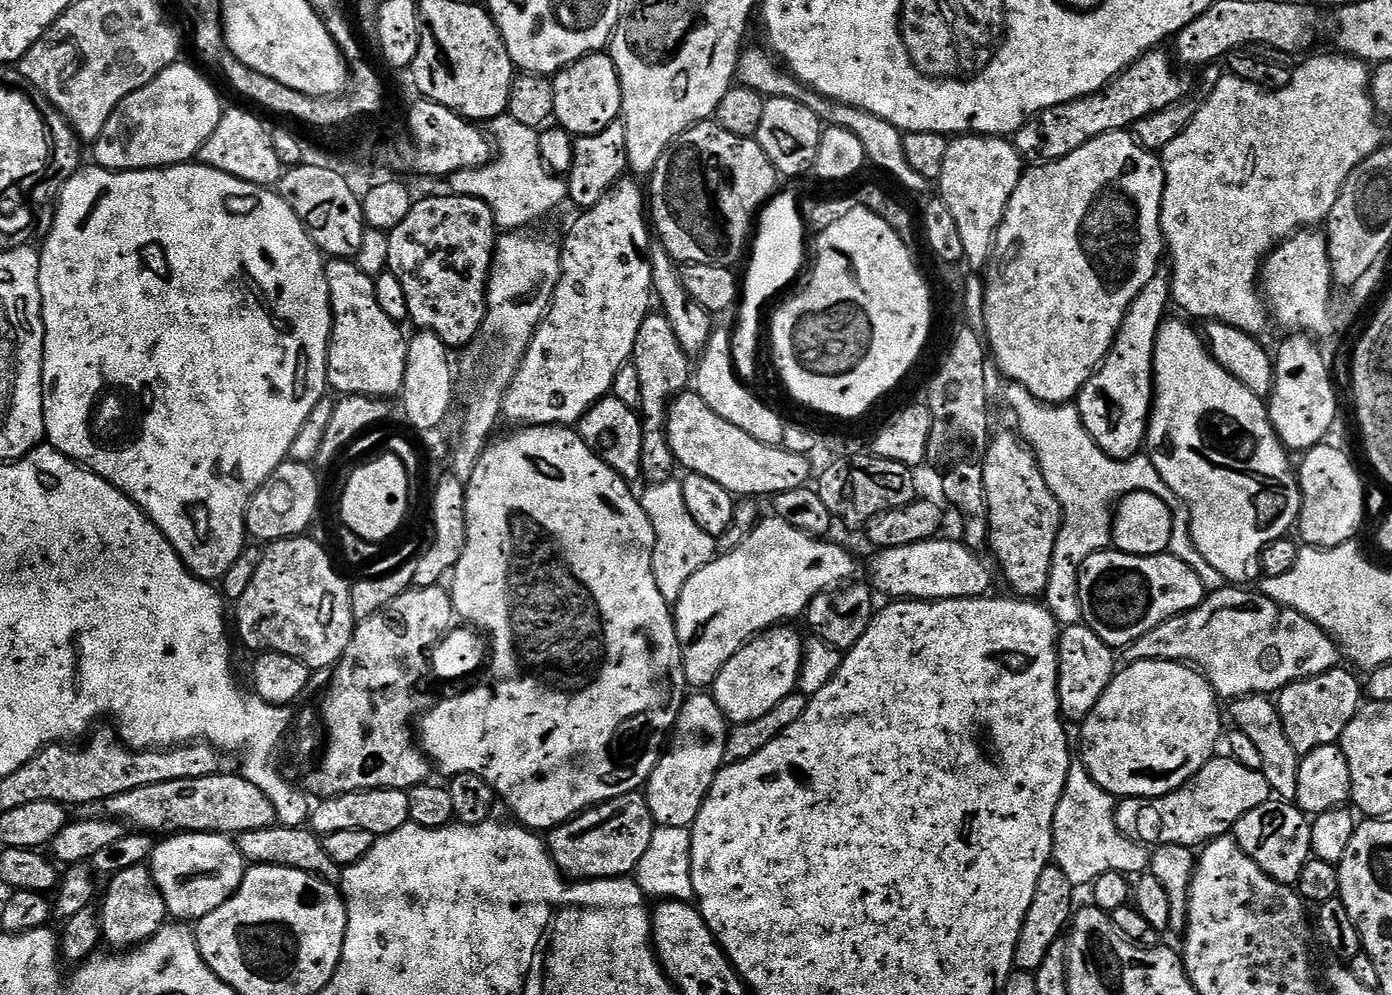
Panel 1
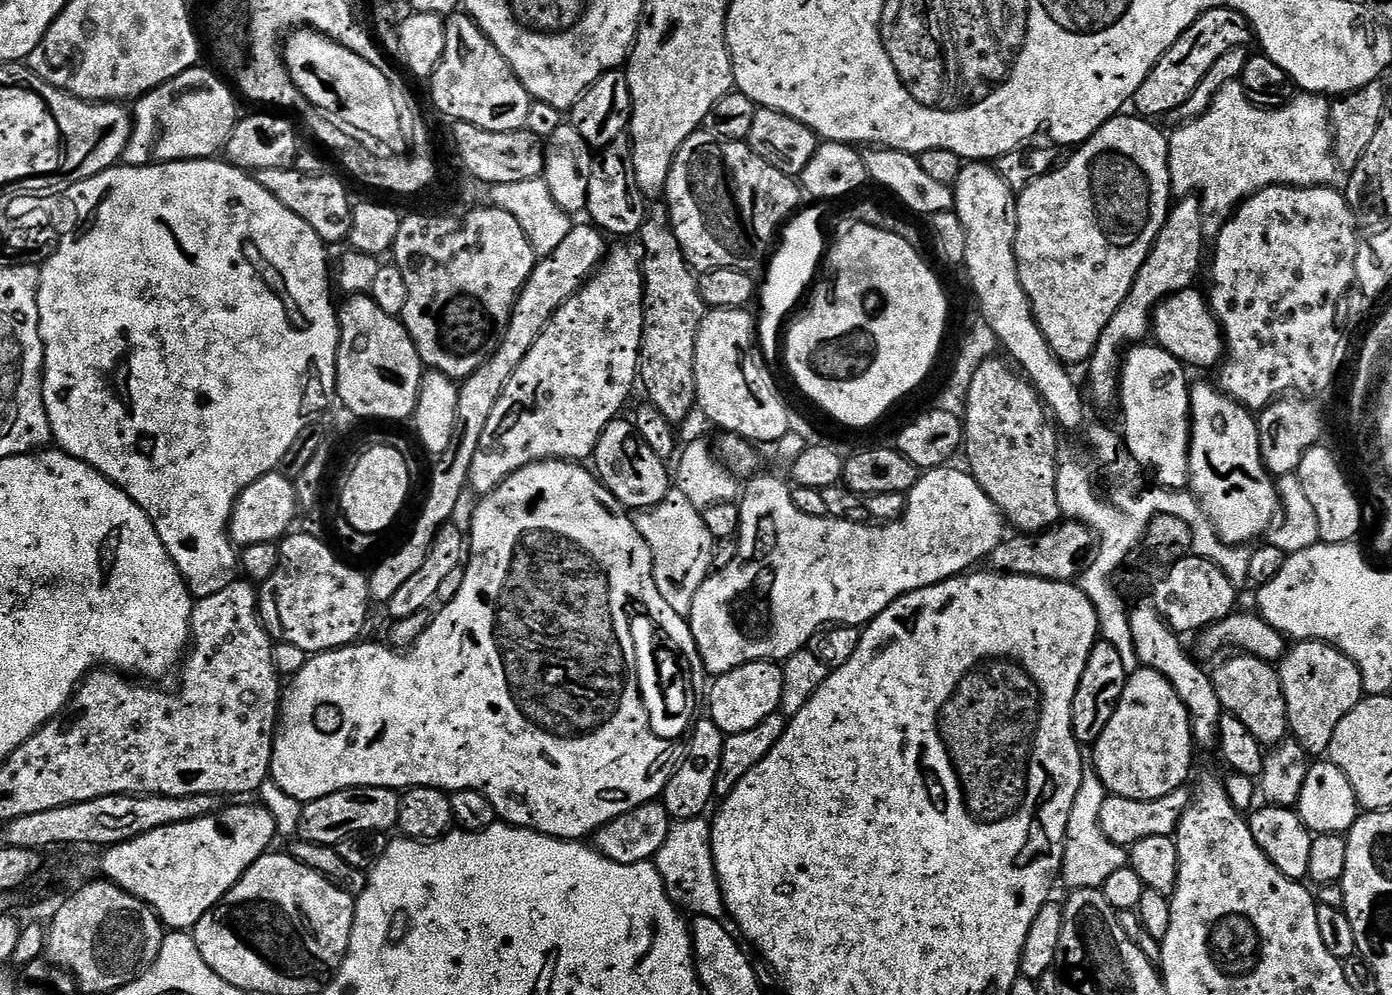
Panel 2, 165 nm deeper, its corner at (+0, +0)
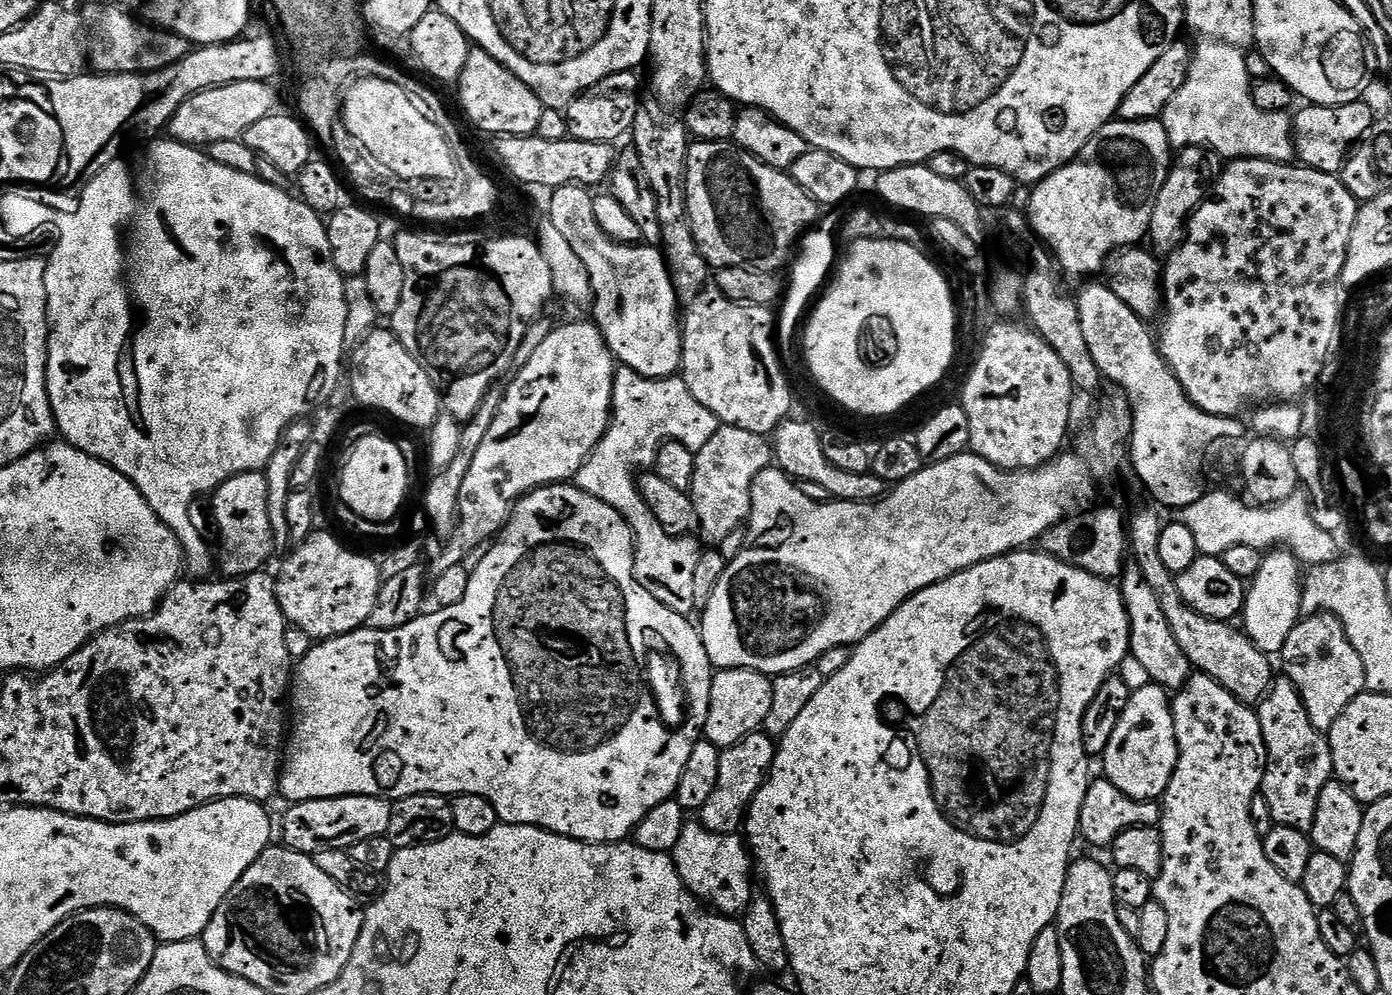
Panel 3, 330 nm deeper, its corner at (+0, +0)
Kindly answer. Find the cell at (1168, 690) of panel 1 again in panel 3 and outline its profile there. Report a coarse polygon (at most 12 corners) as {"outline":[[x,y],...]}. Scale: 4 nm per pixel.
{"outline":[[1131,693],[1102,755],[1122,794],[1159,801],[1178,762],[1172,702]]}

